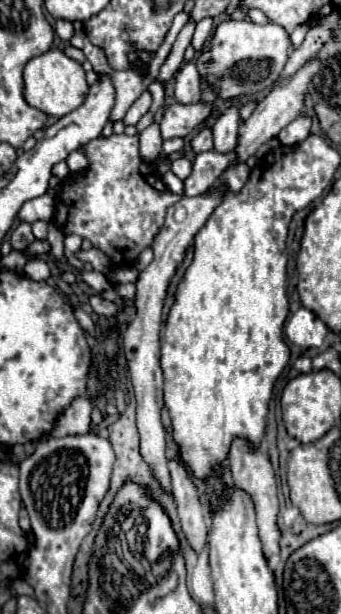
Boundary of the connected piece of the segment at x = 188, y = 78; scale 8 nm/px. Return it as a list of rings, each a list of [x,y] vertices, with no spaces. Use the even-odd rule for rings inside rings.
[[[185,61],[175,75],[175,91],[173,97],[179,103],[195,103],[201,101],[201,91],[195,91],[195,85],[199,85],[197,67],[191,61]]]

